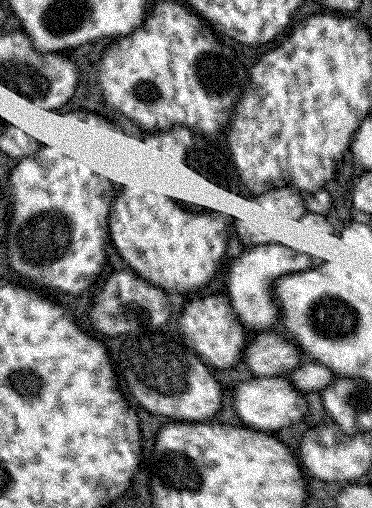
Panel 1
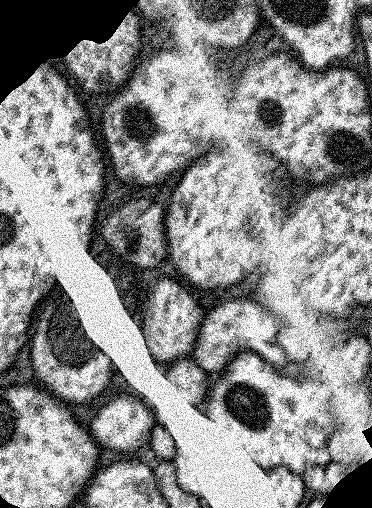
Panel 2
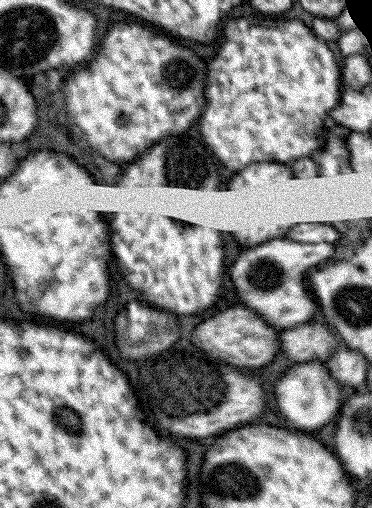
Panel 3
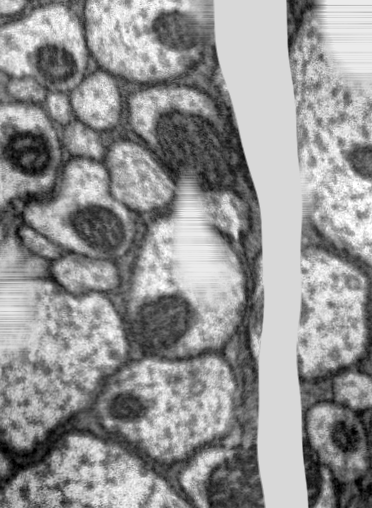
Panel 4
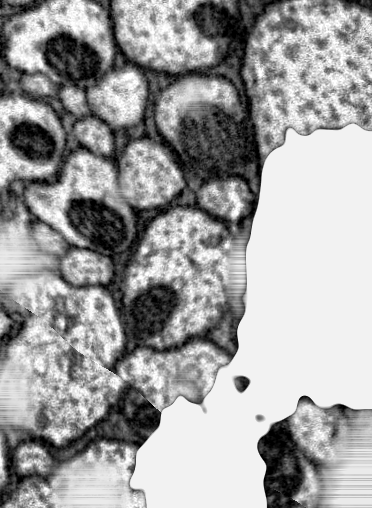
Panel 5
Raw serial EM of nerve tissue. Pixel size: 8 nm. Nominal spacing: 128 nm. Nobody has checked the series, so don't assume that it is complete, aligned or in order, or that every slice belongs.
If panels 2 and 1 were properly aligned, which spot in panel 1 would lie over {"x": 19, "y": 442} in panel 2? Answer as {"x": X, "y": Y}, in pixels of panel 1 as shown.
{"x": 210, "y": 474}

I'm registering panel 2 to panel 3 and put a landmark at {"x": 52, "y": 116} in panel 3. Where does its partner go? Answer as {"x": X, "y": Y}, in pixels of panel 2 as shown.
{"x": 237, "y": 59}

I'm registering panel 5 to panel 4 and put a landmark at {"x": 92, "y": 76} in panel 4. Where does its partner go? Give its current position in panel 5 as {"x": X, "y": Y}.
{"x": 115, "y": 72}

